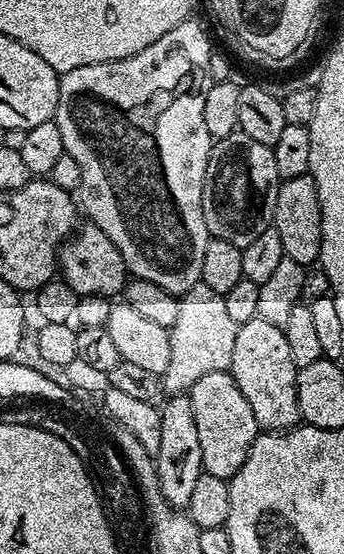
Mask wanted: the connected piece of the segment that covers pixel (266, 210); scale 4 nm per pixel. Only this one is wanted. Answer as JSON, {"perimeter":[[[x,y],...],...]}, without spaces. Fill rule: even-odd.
{"perimeter":[[[240,131],[214,140],[201,196],[203,219],[210,238],[226,240],[240,250],[248,247],[271,225],[278,184],[273,146],[256,142]]]}

